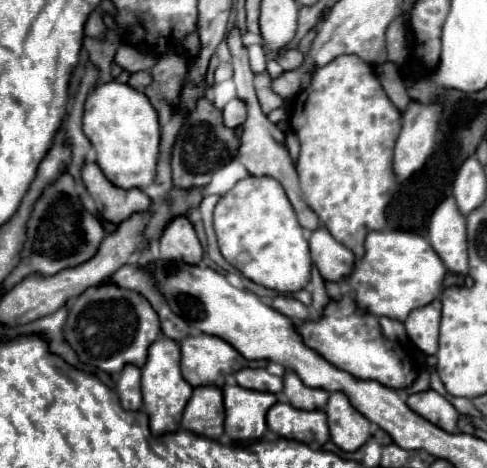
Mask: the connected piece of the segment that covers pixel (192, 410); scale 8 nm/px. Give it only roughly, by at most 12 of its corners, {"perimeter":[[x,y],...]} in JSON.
{"perimeter":[[195,387],[181,427],[223,435],[223,393]]}

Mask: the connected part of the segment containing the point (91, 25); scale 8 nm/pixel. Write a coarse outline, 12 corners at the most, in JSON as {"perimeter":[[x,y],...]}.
{"perimeter":[[93,11],[85,21],[87,37],[103,35],[103,19]]}

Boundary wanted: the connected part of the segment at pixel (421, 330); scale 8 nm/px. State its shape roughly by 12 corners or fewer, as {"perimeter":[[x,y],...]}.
{"perimeter":[[441,301],[413,309],[407,335],[427,355],[437,353]]}

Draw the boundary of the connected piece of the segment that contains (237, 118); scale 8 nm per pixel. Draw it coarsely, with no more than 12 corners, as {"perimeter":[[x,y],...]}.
{"perimeter":[[233,99],[223,107],[227,127],[239,127],[247,119],[243,99]]}

